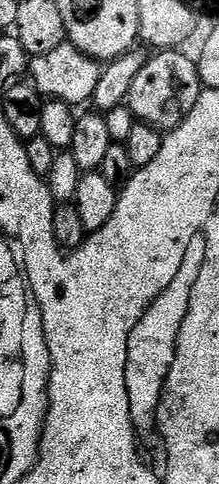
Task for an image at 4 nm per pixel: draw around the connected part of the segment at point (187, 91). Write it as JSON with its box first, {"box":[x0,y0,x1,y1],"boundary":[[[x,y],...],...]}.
{"box":[126,49,202,133],"boundary":[[[180,49],[170,51],[156,51],[152,56],[145,58],[142,69],[138,72],[138,77],[134,77],[134,82],[128,90],[126,106],[132,111],[132,115],[136,121],[145,123],[148,127],[157,127],[160,133],[173,131],[178,125],[182,125],[182,121],[186,121],[186,117],[190,117],[190,109],[194,109],[194,105],[198,105],[198,97],[202,90],[200,82],[200,69],[195,58],[192,59]]]}

